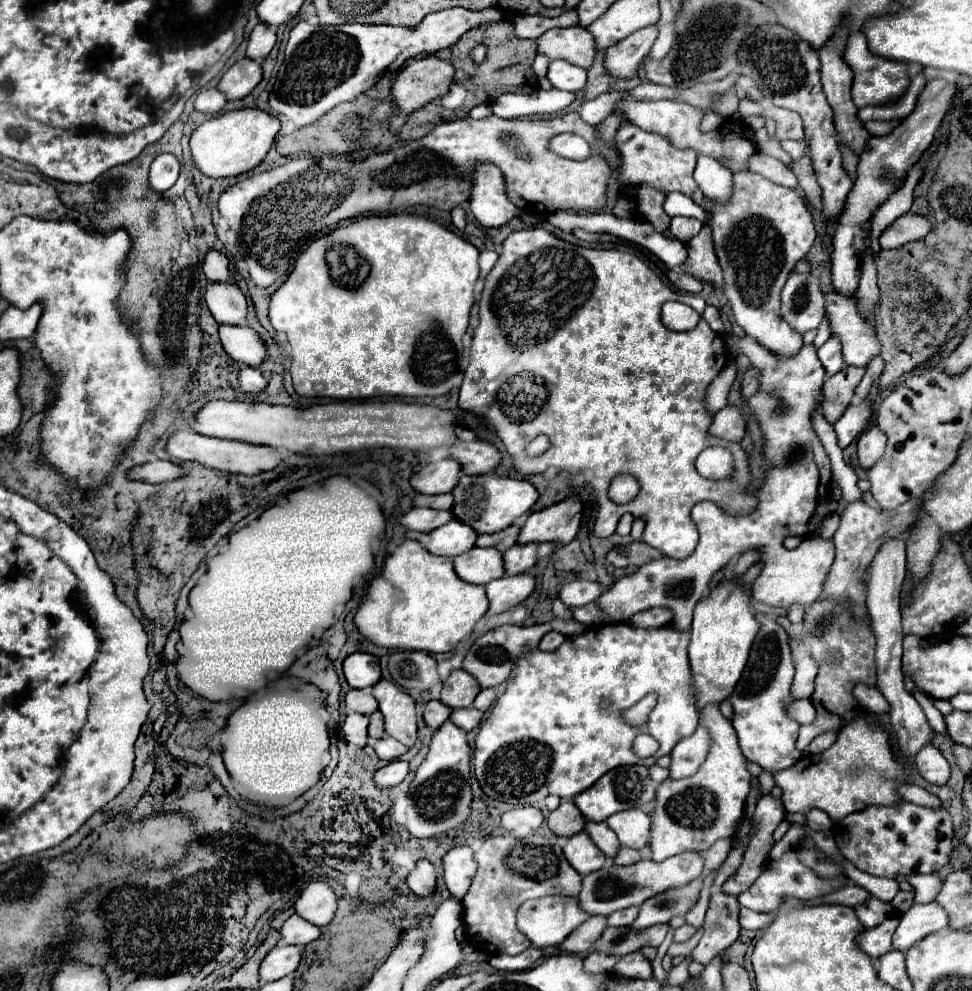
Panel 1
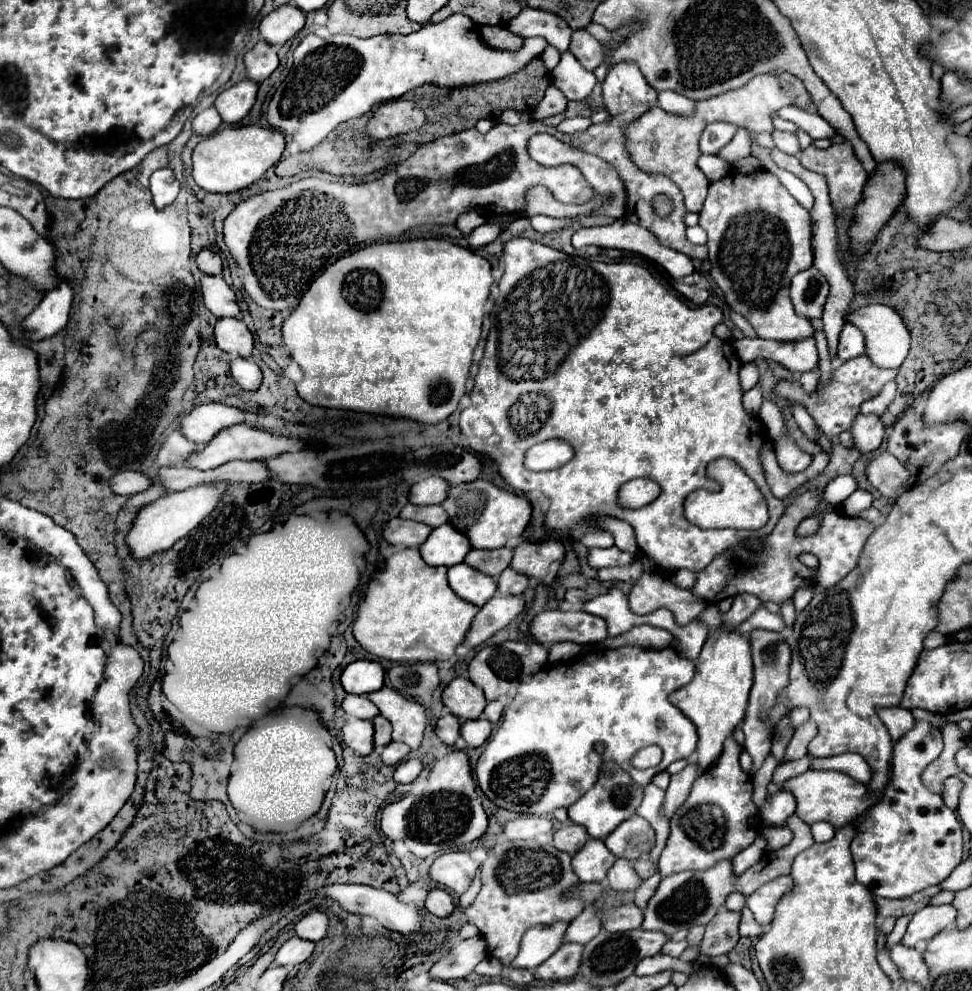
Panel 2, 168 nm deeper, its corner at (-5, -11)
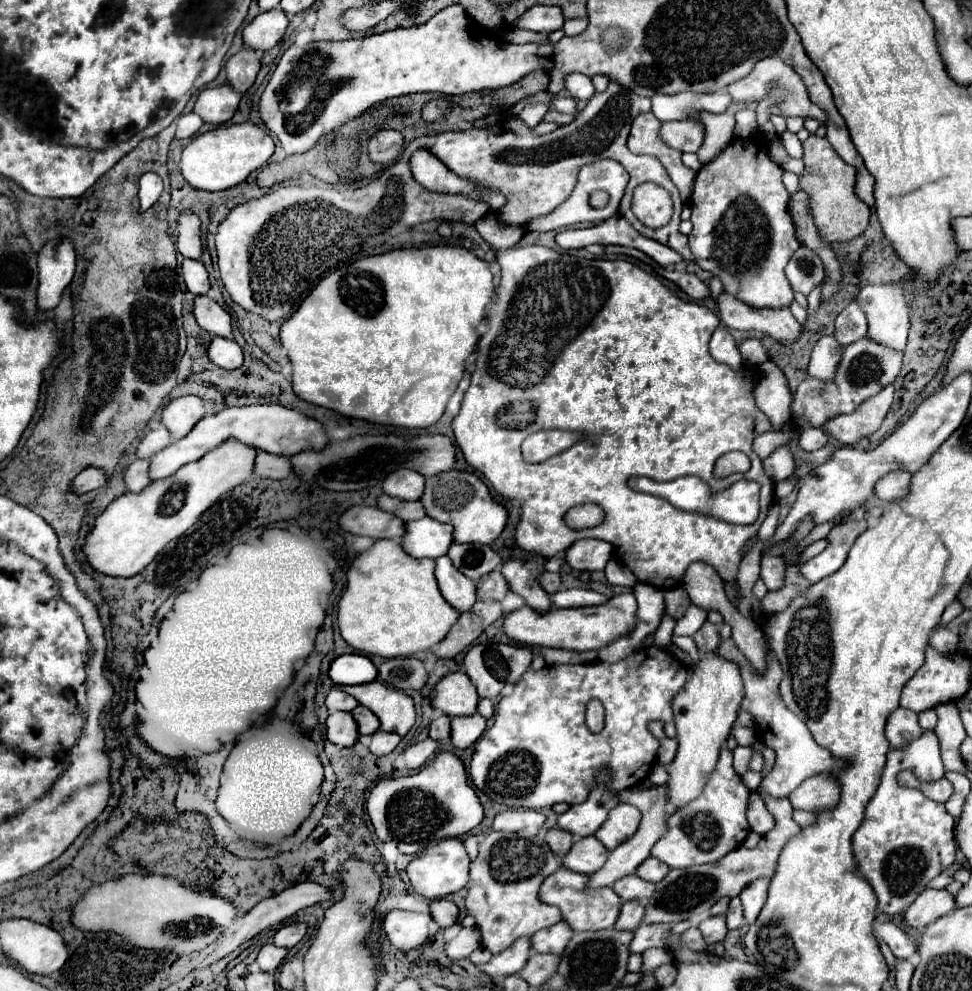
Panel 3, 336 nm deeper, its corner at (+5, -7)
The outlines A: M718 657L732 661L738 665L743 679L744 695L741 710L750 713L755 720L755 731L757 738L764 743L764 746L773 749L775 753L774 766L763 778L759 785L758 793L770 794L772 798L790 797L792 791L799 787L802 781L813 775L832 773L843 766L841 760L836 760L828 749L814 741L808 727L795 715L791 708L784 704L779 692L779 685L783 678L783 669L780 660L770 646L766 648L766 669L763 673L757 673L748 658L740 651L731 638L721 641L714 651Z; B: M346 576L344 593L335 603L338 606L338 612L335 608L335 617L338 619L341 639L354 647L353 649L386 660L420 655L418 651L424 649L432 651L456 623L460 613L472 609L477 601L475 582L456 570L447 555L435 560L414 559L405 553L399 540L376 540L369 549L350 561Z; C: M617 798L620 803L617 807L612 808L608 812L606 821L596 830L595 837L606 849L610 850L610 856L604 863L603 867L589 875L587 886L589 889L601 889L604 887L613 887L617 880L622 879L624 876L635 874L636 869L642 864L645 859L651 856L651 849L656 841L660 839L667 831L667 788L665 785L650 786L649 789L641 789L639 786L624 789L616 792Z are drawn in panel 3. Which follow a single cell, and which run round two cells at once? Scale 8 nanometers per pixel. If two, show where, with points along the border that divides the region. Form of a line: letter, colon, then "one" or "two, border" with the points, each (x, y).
A: one
B: two, border (435, 560), (434, 578), (439, 592), (459, 613)
C: two, border (620, 803), (632, 804), (640, 811), (641, 816), (633, 835), (610, 850)

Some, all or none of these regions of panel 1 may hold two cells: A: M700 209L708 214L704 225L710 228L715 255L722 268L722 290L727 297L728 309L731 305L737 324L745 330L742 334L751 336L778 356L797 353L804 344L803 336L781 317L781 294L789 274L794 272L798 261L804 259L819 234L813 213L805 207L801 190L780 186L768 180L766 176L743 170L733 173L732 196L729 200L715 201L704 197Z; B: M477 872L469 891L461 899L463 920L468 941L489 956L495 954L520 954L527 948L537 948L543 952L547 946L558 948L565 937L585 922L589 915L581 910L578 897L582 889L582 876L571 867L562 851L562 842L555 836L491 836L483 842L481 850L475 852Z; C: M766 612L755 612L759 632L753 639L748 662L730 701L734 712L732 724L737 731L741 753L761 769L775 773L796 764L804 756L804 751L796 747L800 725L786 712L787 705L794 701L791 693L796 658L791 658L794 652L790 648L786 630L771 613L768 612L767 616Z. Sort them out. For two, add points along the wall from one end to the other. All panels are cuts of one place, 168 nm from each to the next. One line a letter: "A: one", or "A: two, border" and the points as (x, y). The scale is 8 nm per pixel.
A: one
B: two, border (577, 897), (547, 895), (531, 898), (517, 909), (515, 925), (531, 946)
C: one

